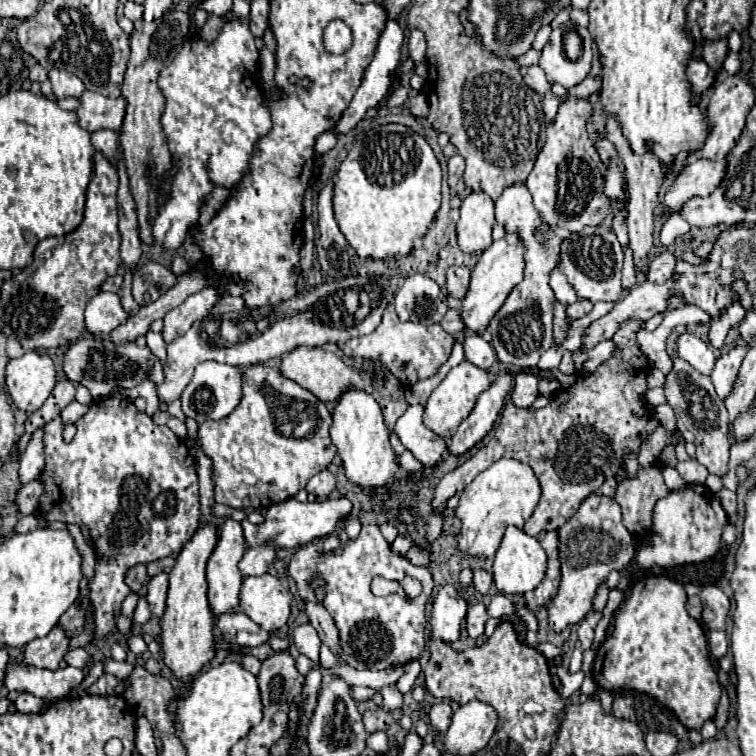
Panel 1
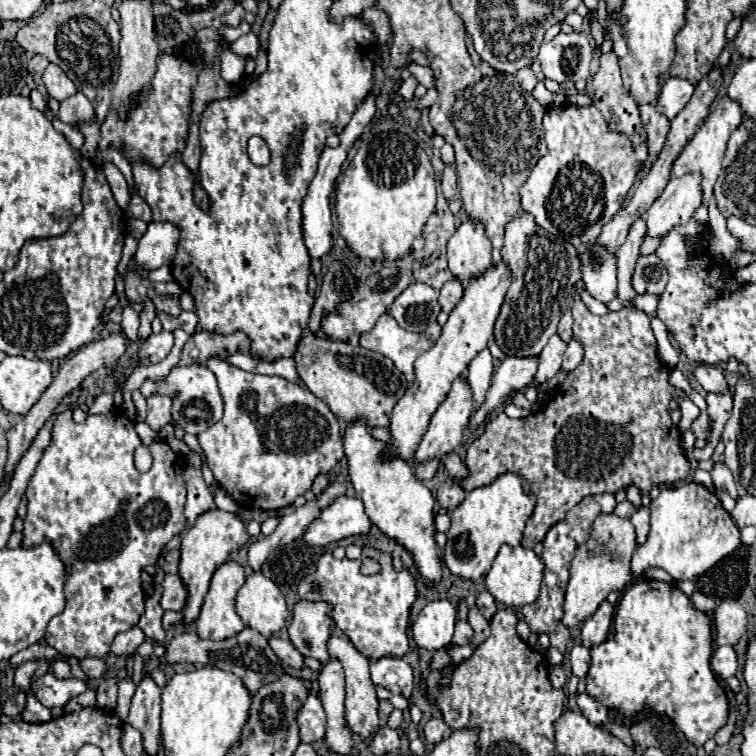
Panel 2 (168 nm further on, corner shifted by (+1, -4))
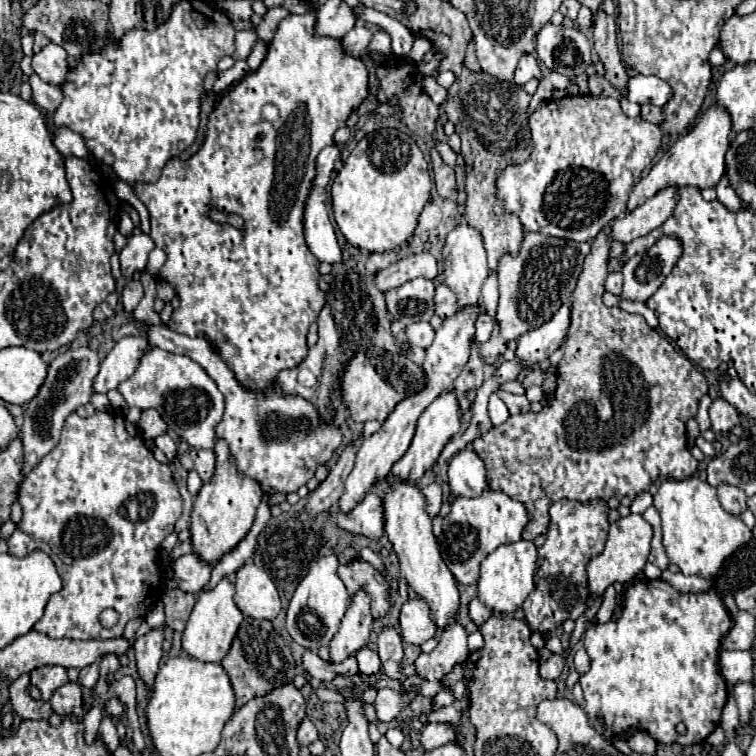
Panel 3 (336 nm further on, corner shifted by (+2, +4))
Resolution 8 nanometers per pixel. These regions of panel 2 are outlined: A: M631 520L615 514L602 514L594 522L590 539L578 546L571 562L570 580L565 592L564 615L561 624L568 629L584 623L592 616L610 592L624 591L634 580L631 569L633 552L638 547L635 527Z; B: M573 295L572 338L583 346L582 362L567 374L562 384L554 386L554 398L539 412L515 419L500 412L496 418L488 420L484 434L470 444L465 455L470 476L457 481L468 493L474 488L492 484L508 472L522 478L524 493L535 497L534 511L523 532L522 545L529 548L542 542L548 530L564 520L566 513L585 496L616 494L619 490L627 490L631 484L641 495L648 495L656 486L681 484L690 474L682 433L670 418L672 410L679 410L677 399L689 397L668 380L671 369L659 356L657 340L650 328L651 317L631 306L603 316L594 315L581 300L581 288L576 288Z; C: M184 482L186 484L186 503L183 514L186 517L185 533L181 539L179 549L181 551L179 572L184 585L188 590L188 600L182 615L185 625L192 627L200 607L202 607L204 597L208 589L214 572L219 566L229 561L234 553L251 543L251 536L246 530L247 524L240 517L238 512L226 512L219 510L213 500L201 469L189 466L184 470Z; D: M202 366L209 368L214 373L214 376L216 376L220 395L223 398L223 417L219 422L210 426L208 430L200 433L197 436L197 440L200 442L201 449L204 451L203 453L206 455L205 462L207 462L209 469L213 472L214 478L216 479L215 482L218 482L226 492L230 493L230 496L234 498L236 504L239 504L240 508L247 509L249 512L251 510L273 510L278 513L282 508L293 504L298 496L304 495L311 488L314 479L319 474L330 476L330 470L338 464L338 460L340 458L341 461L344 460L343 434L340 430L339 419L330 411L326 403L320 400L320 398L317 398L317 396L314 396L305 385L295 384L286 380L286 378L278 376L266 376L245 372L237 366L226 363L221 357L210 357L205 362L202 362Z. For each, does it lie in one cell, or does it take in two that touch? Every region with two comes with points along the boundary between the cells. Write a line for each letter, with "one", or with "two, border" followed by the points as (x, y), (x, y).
A: one
B: one
C: two, border (216, 507), (204, 511), (185, 531)
D: one

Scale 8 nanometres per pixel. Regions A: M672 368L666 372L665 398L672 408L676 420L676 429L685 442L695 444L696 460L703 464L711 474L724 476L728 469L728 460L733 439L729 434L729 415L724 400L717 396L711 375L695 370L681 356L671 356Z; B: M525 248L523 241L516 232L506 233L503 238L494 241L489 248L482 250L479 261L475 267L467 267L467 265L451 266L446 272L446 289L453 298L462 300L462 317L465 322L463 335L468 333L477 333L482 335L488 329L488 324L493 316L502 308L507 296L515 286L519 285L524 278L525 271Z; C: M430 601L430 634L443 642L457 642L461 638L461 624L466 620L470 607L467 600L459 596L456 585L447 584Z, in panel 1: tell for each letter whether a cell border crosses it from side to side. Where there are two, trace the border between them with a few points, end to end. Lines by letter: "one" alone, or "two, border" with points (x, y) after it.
A: one
B: two, border (472, 267), (468, 289), (463, 299)
C: one

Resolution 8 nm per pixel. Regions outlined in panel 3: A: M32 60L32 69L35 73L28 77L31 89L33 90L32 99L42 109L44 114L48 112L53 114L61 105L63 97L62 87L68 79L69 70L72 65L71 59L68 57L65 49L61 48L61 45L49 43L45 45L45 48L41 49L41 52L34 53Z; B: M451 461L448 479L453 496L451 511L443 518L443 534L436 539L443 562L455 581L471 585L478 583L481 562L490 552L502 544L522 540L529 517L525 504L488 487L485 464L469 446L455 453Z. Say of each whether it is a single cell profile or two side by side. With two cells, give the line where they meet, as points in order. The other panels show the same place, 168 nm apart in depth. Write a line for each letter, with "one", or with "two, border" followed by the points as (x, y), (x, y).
A: two, border (34, 73), (47, 83), (61, 87)
B: two, border (488, 487), (479, 495), (457, 495), (453, 498)

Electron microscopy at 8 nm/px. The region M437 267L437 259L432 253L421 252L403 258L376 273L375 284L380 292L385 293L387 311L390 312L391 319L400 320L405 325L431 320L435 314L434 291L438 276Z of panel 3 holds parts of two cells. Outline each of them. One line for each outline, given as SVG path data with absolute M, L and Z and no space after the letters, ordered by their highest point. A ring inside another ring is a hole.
M432 253L413 254L383 268L383 270L379 270L375 276L375 284L380 292L385 293L389 292L389 289L402 286L414 278L420 277L435 281L438 276L437 267L437 259Z
M419 277L389 289L384 296L390 318L405 325L430 321L435 314L435 288L435 281Z

